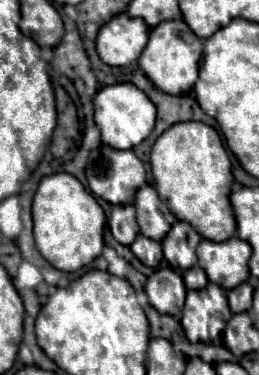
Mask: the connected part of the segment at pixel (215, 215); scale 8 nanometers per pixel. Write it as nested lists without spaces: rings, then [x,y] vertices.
[[[203,122],[173,124],[151,148],[151,172],[161,200],[165,200],[179,220],[189,222],[203,238],[221,242],[235,234],[237,224],[229,202],[233,184],[231,160],[215,128]]]

